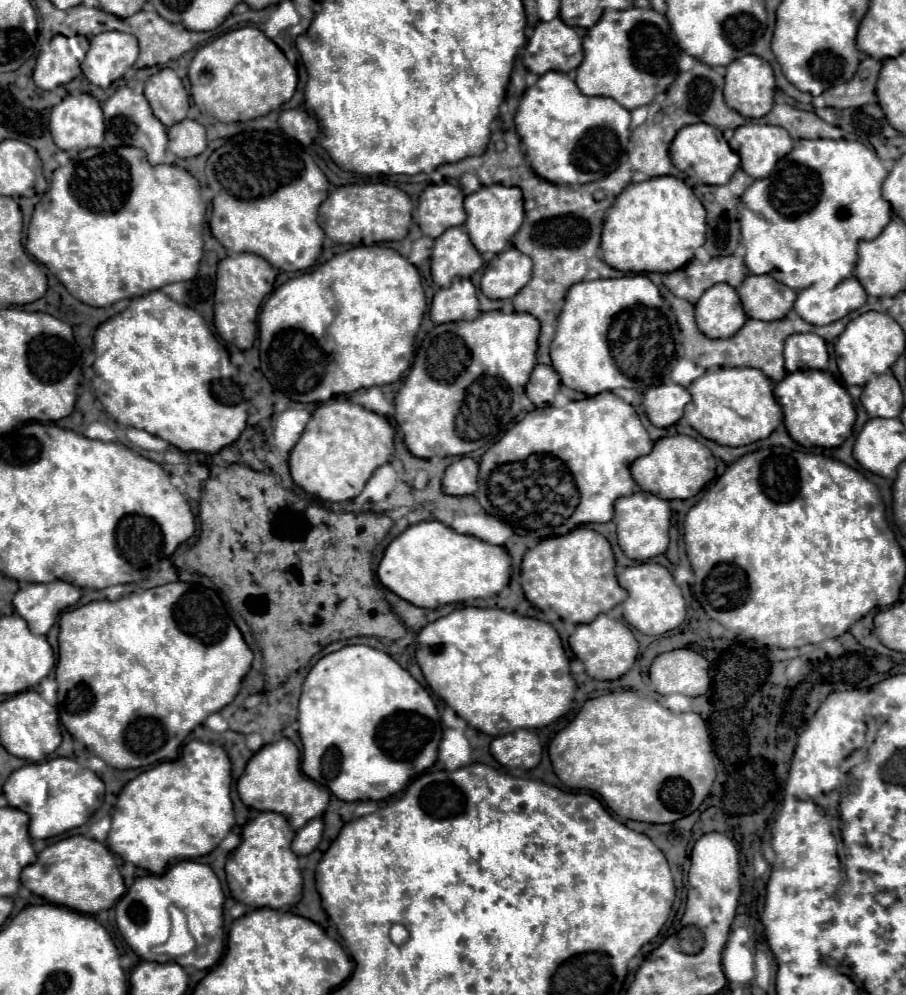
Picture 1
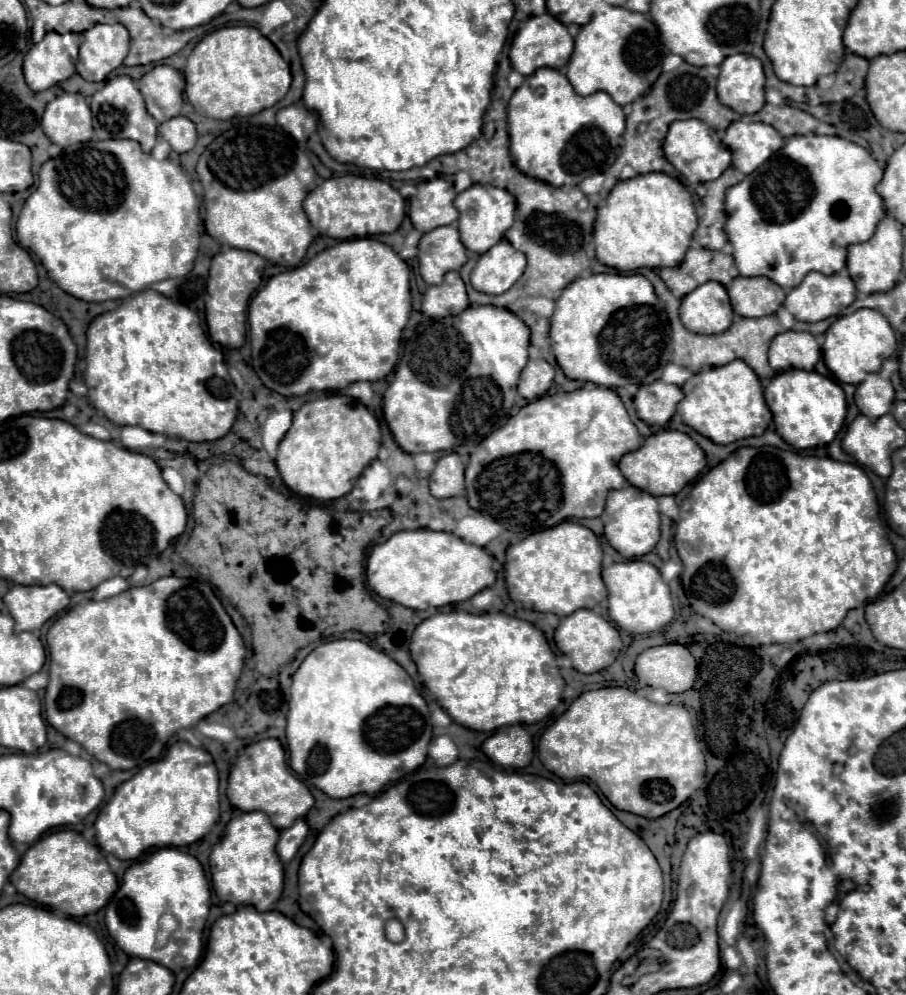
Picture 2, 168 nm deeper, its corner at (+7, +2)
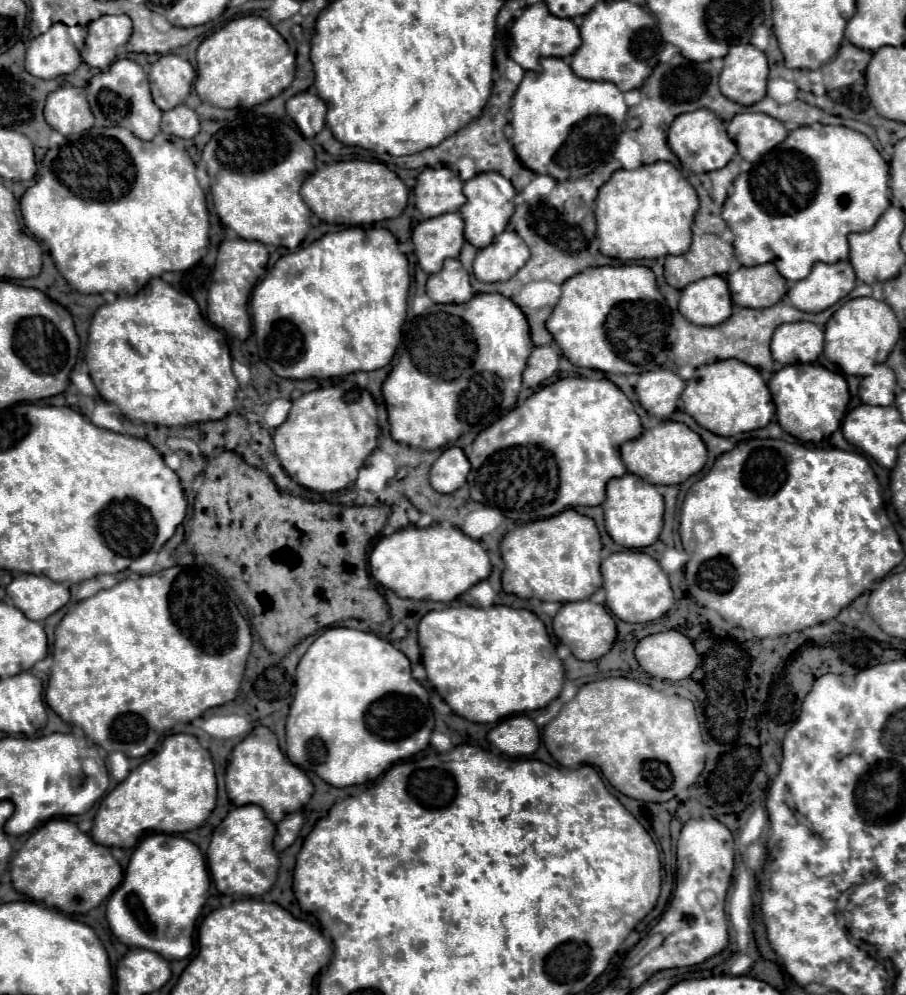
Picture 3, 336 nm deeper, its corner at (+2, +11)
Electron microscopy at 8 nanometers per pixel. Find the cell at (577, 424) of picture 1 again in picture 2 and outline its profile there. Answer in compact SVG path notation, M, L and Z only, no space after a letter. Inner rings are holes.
M597 386L593 390L579 388L575 392L557 392L541 396L521 408L507 420L505 426L489 434L477 448L475 460L469 456L465 468L465 486L469 506L487 512L511 532L533 534L567 518L597 518L605 508L609 490L625 486L625 478L619 472L617 462L623 454L641 446L641 436L631 422L621 398L615 390Z

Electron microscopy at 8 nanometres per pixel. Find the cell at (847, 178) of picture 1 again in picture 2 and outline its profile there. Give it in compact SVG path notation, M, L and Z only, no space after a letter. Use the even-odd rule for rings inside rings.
M791 136L779 154L779 160L785 160L787 164L785 168L779 168L779 164L769 160L765 166L757 168L757 172L745 176L727 190L727 222L723 230L733 244L733 260L741 276L767 276L781 284L781 288L791 290L809 272L829 276L843 270L847 246L861 244L873 236L877 224L885 216L883 200L875 190L881 182L883 168L865 148L839 136Z

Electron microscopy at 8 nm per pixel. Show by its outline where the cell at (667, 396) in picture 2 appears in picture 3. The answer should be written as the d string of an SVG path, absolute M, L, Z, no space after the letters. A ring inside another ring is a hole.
M668 369L646 371L636 383L636 395L640 405L658 419L670 419L678 407L678 399L686 383Z

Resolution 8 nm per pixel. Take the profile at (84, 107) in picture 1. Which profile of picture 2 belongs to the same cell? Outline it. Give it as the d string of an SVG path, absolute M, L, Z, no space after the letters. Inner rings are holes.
M61 94L47 104L43 120L43 132L57 146L69 146L89 142L93 138L91 112L83 94Z

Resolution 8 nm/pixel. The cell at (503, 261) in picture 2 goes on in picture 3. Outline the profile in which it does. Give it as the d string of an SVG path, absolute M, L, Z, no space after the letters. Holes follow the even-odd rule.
M504 231L494 241L480 249L474 259L474 277L478 281L496 283L508 281L530 259L530 249L516 231Z

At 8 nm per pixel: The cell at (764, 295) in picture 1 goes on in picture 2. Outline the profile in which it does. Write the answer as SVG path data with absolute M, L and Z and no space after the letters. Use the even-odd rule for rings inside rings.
M737 276L727 288L733 312L747 318L761 318L775 314L785 300L785 290L765 276L743 278Z

